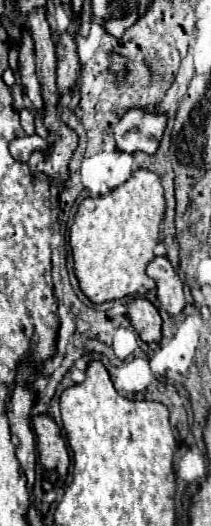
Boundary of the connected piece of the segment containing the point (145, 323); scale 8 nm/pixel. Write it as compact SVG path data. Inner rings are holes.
M132 299L128 303L128 319L144 343L160 341L160 313L148 299Z

